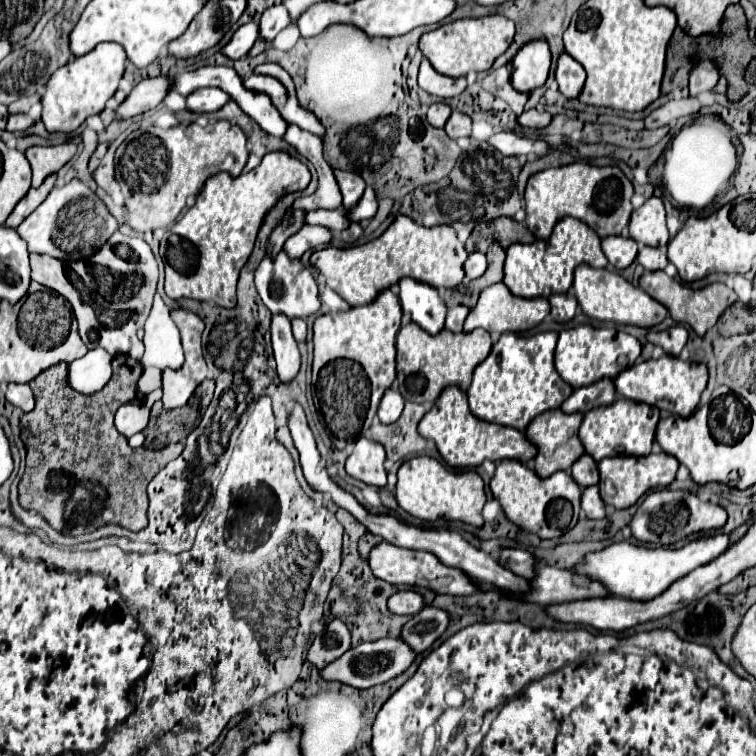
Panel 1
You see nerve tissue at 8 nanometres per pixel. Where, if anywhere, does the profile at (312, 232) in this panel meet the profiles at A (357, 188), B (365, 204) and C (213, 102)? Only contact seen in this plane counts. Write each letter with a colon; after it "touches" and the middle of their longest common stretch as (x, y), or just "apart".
A: apart
B: apart
C: apart

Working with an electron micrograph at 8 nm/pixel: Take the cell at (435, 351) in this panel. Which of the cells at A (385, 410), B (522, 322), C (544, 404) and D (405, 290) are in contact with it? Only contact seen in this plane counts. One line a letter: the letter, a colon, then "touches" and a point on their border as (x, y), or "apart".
A: touches (401, 395)
B: touches (475, 329)
C: touches (477, 365)
D: touches (426, 331)

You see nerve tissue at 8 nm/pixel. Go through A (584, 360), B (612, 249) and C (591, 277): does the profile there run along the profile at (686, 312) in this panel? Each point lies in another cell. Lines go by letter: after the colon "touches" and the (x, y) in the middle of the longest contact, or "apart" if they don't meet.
A: apart
B: apart
C: touches (654, 299)

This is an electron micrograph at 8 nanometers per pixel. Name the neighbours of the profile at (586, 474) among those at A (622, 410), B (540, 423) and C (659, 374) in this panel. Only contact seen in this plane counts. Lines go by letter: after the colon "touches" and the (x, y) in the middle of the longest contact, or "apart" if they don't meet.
A: touches (592, 457)
B: touches (576, 460)
C: apart

